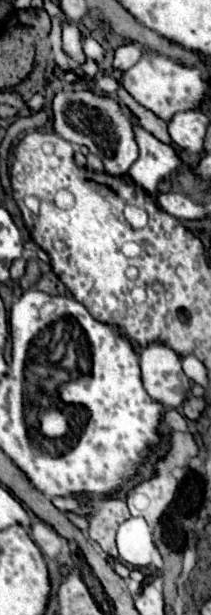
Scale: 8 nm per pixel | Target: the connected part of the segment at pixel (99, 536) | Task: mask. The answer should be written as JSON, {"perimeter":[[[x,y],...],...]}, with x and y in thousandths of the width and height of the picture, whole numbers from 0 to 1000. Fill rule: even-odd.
{"perimeter":[[[370,805],[370,811],[417,811],[427,824],[445,834],[408,844],[417,847],[417,867],[427,873],[531,906],[559,906],[550,896],[550,863],[569,850],[588,850],[616,841],[616,831],[597,828],[597,818],[531,805],[531,808],[417,808],[417,805]]]}

